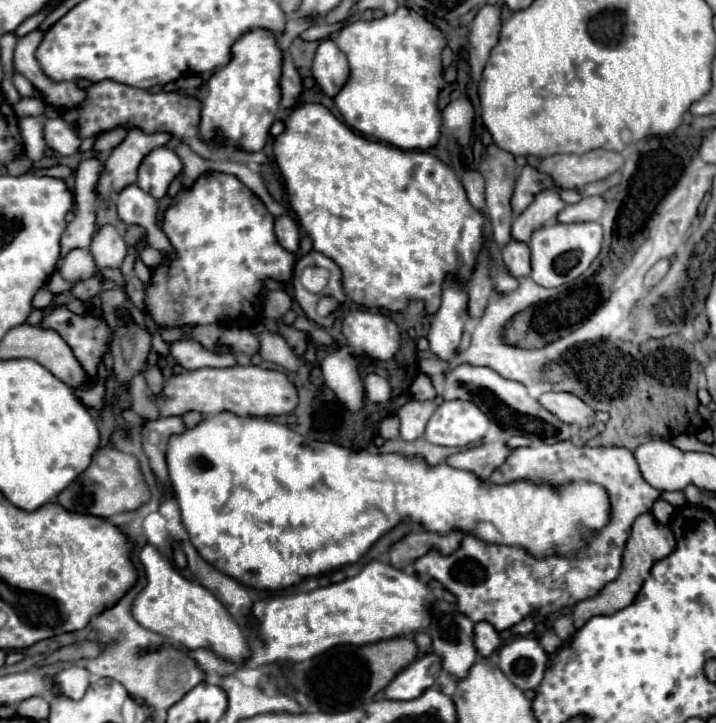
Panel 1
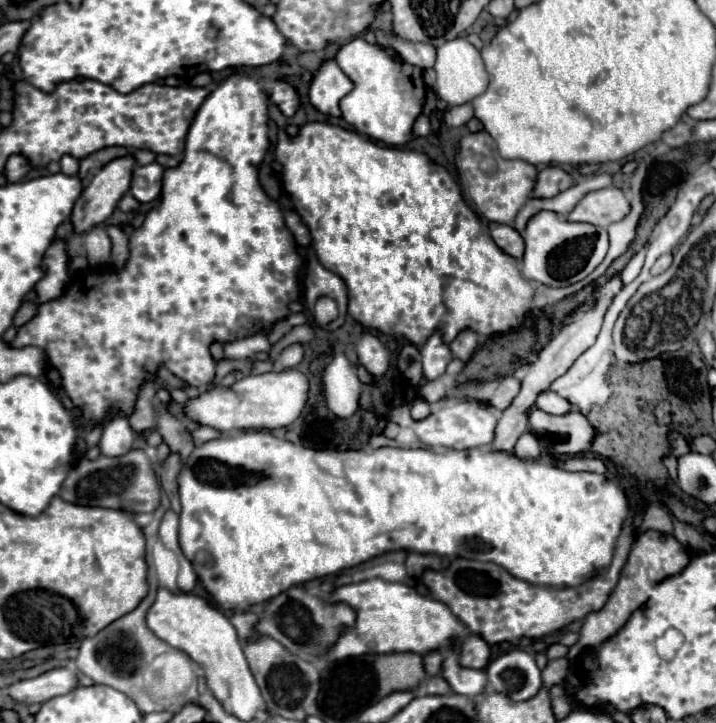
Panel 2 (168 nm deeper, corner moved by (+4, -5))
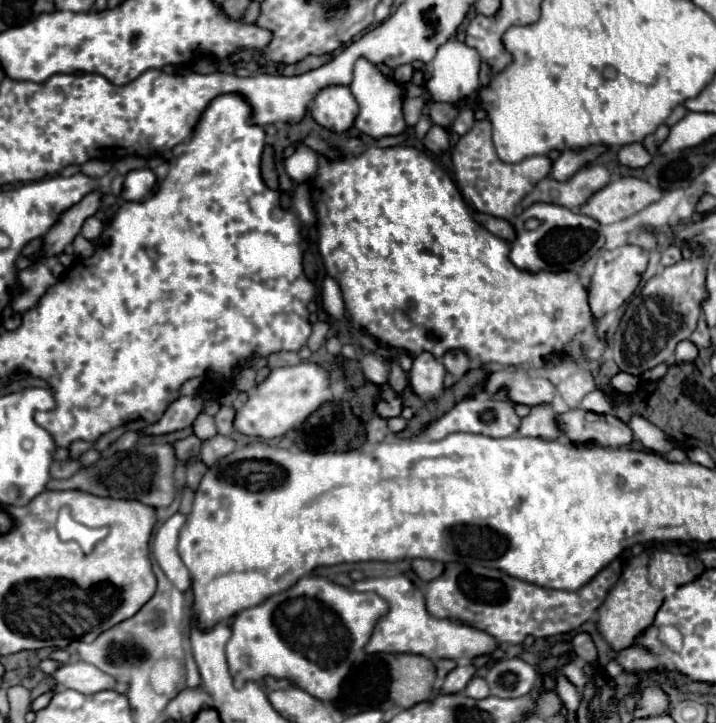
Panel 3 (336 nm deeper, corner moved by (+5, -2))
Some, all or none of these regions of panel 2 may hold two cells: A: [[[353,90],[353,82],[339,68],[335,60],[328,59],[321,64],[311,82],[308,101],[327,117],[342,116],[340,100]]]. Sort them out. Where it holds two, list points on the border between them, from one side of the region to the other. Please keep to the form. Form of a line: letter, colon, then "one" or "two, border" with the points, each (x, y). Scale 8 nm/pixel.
A: one

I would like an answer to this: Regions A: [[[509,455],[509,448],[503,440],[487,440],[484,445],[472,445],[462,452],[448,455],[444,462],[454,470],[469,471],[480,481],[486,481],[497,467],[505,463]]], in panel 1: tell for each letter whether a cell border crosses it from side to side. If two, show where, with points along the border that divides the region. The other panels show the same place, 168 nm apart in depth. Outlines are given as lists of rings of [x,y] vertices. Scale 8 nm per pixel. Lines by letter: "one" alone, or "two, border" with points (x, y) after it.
A: one

